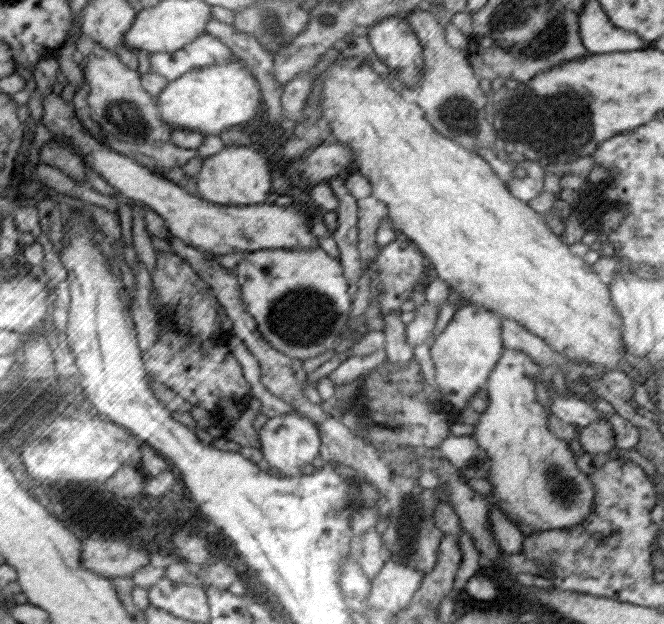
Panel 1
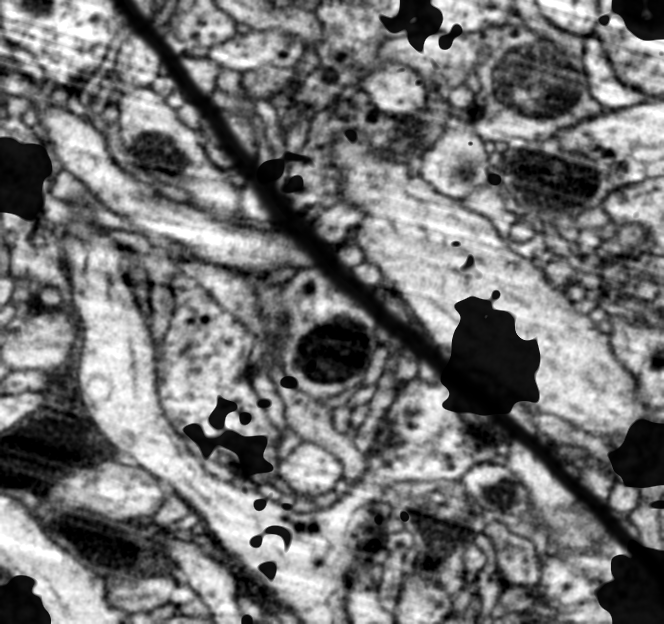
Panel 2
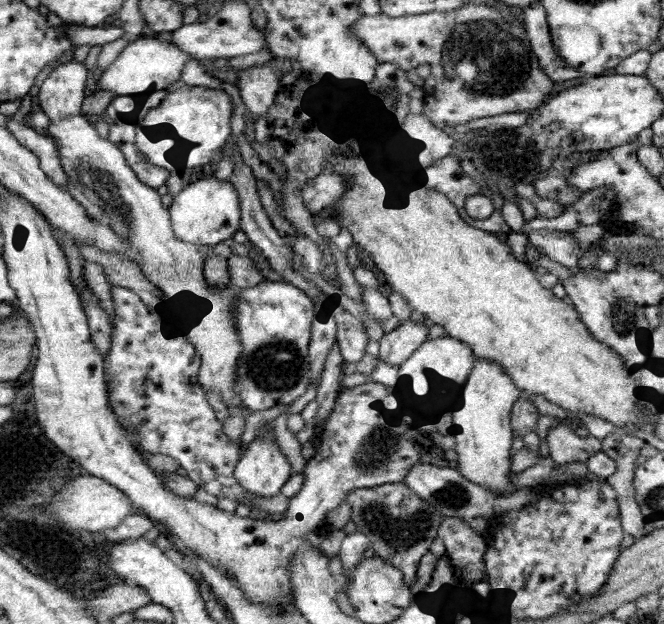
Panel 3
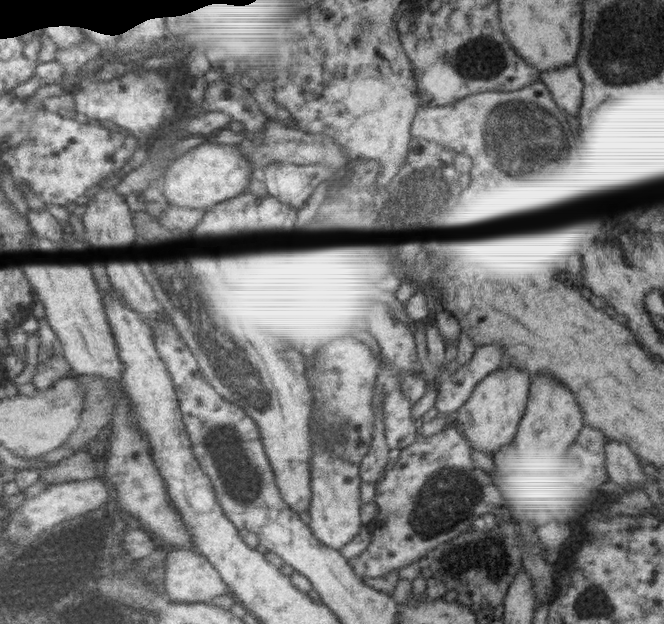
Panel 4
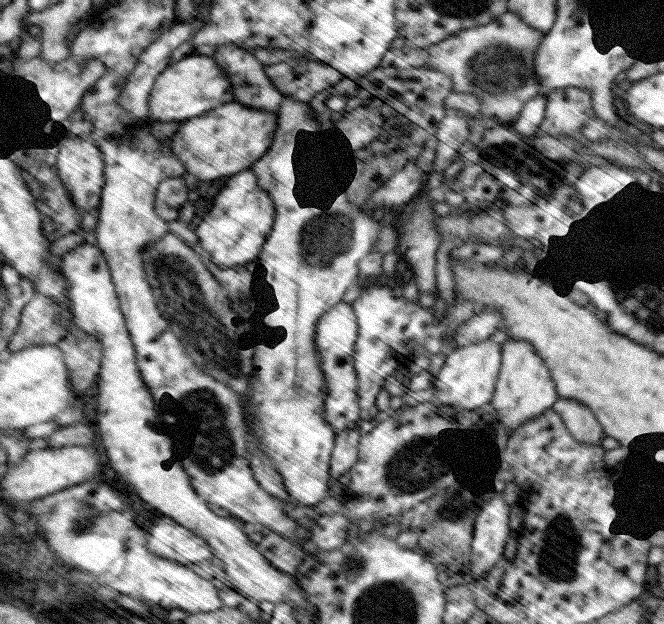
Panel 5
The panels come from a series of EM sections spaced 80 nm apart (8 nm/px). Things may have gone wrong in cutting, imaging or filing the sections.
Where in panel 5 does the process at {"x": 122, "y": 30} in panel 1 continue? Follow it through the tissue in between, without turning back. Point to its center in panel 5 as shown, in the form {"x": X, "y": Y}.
{"x": 79, "y": 161}

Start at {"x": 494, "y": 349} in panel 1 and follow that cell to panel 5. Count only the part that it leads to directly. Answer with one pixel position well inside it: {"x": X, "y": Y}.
{"x": 468, "y": 381}

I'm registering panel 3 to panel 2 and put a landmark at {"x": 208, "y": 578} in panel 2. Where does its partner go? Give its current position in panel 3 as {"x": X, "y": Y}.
{"x": 169, "y": 587}

